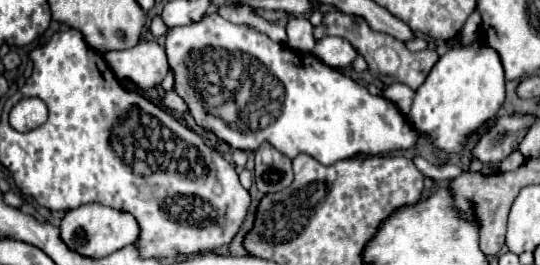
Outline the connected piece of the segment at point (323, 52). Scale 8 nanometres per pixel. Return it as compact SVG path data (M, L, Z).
M326 37L318 41L312 53L318 55L318 59L322 59L330 67L348 67L358 55L356 49L346 39L338 37Z

